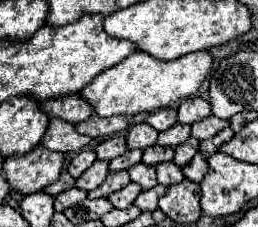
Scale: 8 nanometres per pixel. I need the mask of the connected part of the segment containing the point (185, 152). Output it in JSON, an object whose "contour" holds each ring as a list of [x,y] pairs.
{"contour":[[[190,138],[188,142],[184,142],[184,144],[180,144],[180,146],[176,146],[176,156],[174,156],[174,164],[176,166],[186,166],[190,160],[192,160],[192,156],[198,152],[198,144],[200,144],[200,140],[196,140],[196,138]]]}

